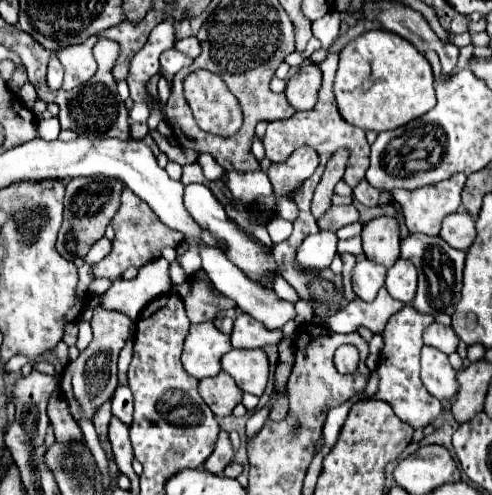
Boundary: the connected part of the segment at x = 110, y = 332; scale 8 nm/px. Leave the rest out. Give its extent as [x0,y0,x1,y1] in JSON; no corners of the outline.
[60,307,134,419]

